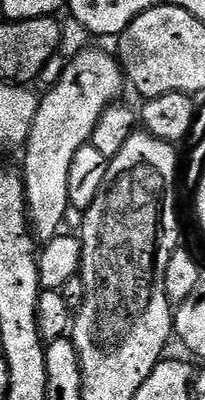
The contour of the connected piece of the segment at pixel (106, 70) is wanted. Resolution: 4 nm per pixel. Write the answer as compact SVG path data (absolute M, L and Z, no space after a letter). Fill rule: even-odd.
M84 49L65 67L56 86L39 98L33 126L22 146L28 228L37 242L48 242L65 228L64 216L70 213L70 162L78 147L91 142L98 119L121 100L123 89L126 89L126 78L119 60L100 49Z

